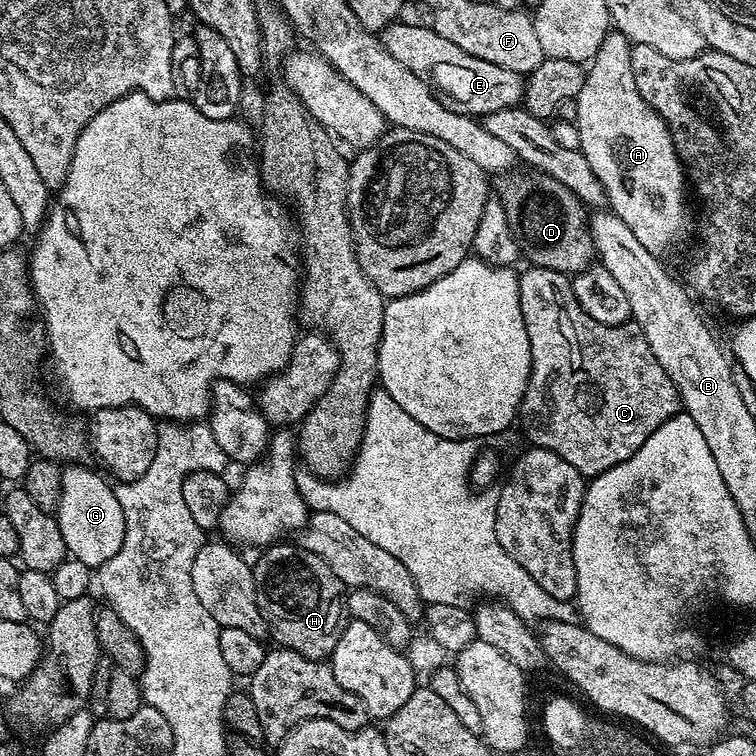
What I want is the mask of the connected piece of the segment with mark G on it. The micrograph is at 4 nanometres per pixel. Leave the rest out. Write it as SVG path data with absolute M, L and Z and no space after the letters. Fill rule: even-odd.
M72 464L64 469L62 498L56 517L69 553L94 570L114 558L124 544L125 514L115 489L109 487L102 477L82 467Z

